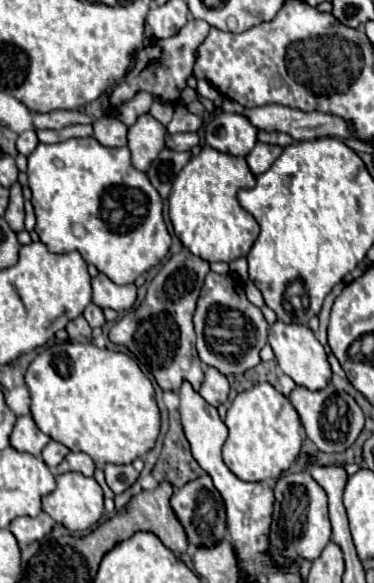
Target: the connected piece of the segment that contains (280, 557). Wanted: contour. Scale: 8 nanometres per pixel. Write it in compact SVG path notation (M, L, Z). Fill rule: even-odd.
M288 472L280 476L278 484L274 486L274 496L274 520L270 528L270 554L274 562L288 566L298 558L318 558L332 534L328 520L328 496L324 488L310 476L310 472Z

